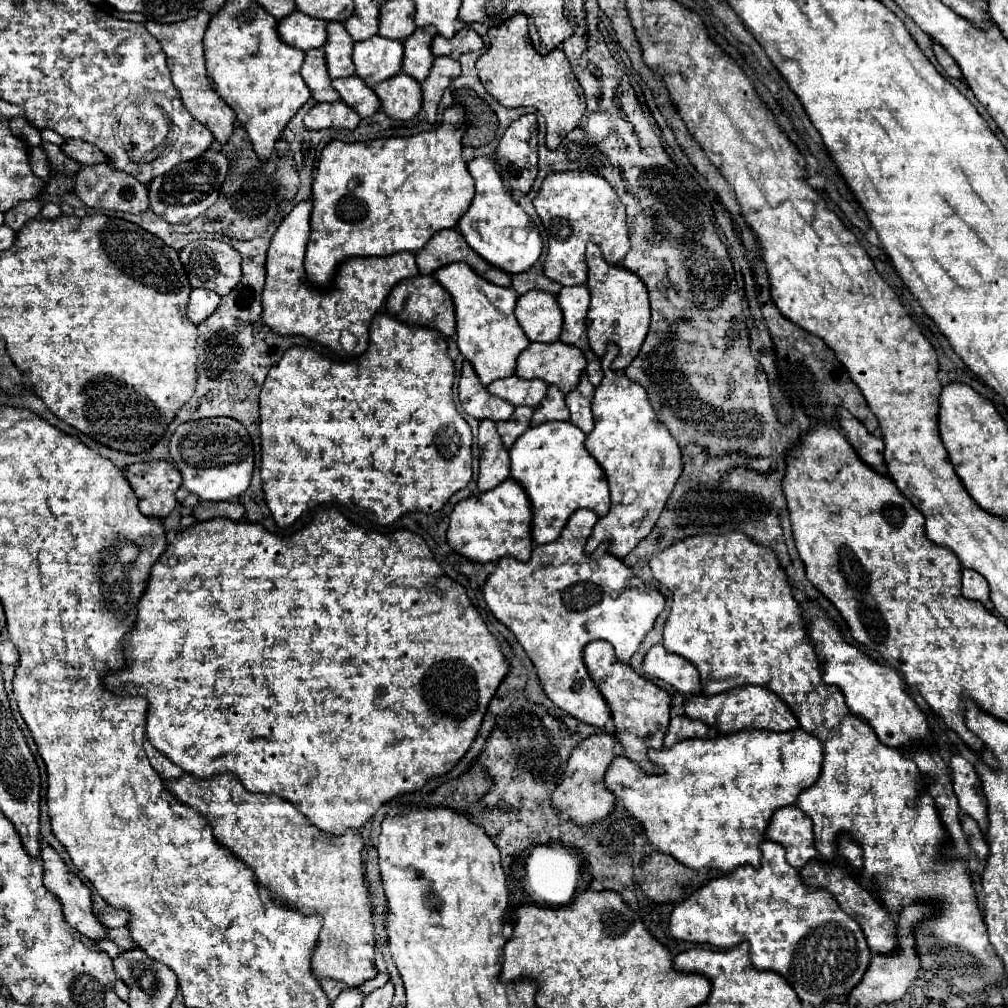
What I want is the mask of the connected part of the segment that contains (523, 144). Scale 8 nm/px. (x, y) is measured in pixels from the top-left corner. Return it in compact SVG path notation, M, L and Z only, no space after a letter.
M525 114L511 124L499 146L497 162L503 170L503 182L511 190L527 194L537 178L537 116Z

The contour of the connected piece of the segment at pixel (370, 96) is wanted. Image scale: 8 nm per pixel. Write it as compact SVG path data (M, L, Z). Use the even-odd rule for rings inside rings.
M359 76L333 80L333 88L341 94L341 100L347 106L351 106L361 118L373 116L381 106L381 102L379 102L377 94L373 92L373 88L367 88L367 84L361 82Z

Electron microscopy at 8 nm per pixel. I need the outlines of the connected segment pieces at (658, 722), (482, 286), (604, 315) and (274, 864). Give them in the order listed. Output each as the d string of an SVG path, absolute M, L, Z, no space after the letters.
M595 640L587 644L585 648L585 664L587 670L605 696L611 714L613 714L613 724L615 724L615 736L625 748L625 756L635 760L645 772L653 774L655 764L647 758L647 750L659 750L663 748L663 736L669 726L669 710L671 710L671 698L669 694L659 688L655 682L639 676L629 664L619 662L615 656L615 650L609 642L605 640Z
M453 262L435 272L439 284L451 294L457 312L457 344L461 354L471 362L483 386L493 380L515 374L517 356L531 344L515 318L517 294L511 288L495 286L479 278L465 262Z
M587 244L587 266L589 266L589 278L587 288L591 292L591 308L587 314L587 334L589 344L597 356L605 354L605 348L609 342L615 342L621 350L619 356L613 362L613 370L627 368L635 356L641 350L641 344L649 330L649 296L643 280L629 272L623 266L607 264L599 246Z
M183 774L183 778L165 782L165 788L183 804L199 810L211 822L219 844L251 866L259 882L271 888L277 900L281 898L305 916L323 916L325 924L313 952L317 978L335 978L353 988L377 976L375 930L363 876L363 838L359 830L331 836L313 826L291 802L273 794L253 794L233 774L207 780Z

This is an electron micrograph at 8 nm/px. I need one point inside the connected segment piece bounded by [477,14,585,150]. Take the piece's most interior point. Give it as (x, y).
(513, 73)

